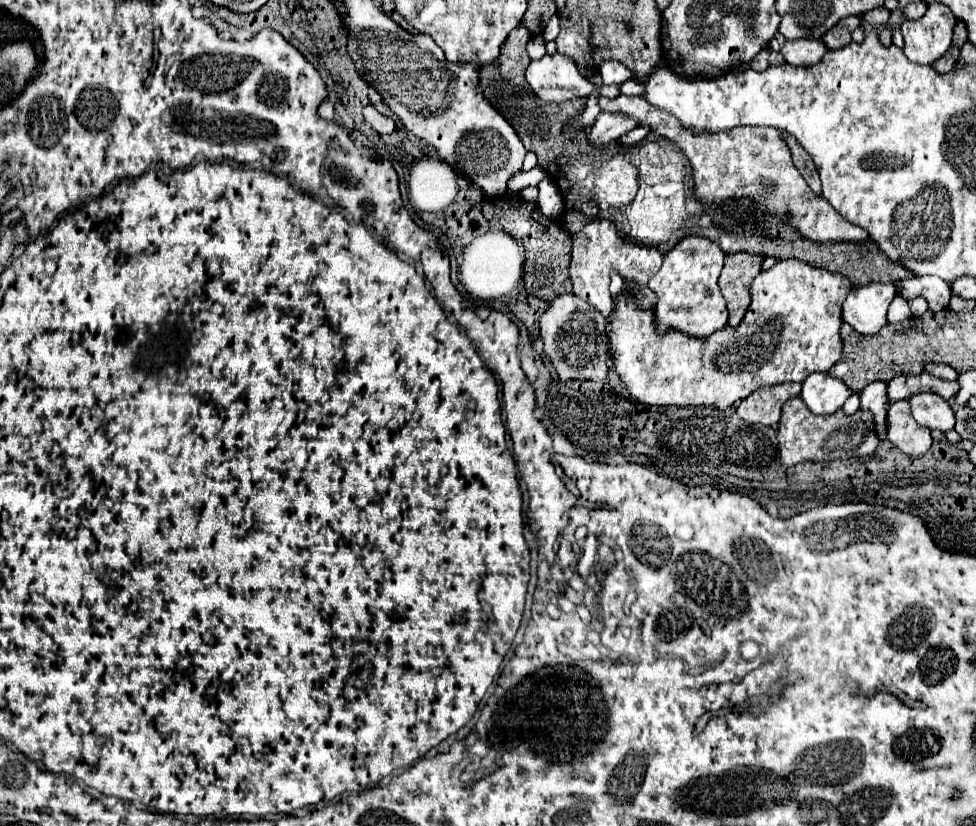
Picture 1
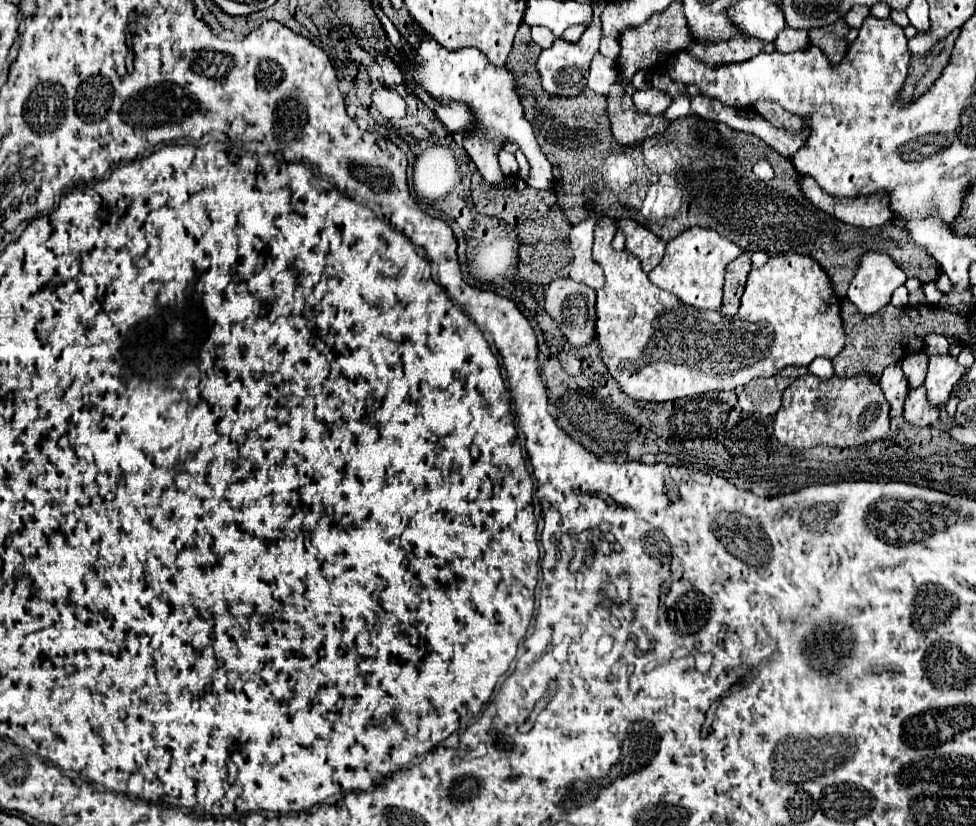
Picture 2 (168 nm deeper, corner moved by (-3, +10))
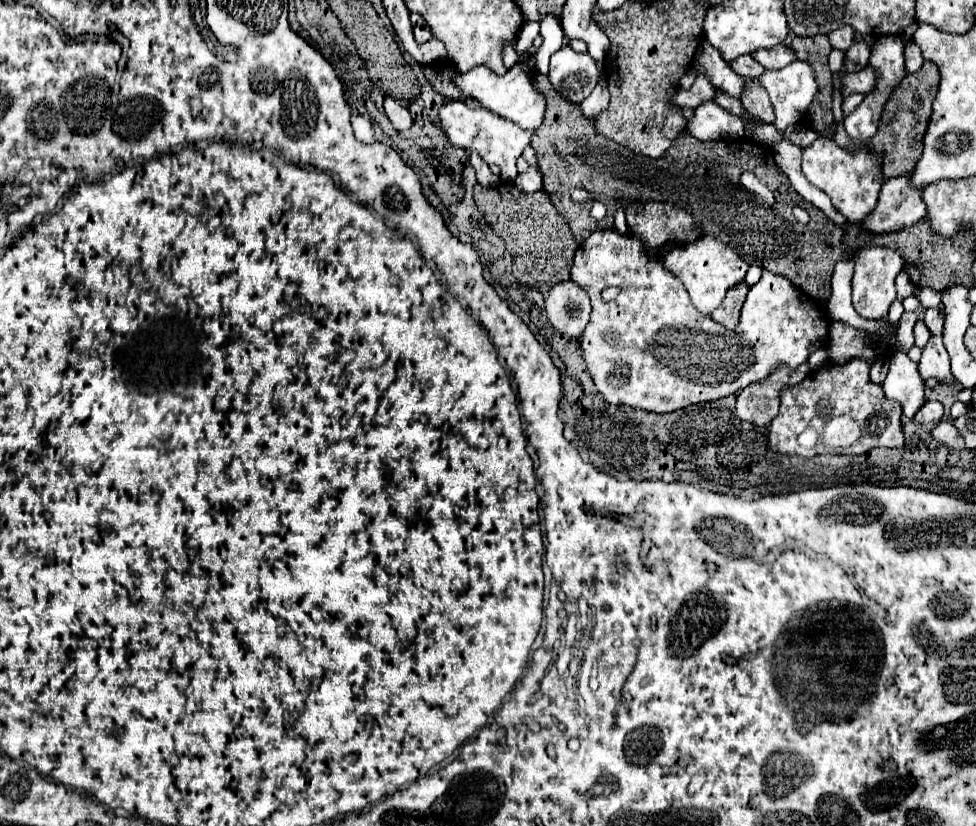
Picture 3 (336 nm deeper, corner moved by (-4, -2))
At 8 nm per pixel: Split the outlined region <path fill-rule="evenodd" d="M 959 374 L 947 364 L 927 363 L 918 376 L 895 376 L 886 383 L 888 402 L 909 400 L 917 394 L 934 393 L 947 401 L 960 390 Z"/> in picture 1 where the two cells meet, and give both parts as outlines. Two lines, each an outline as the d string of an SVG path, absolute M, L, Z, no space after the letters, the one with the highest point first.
M927 363L924 368L925 373L934 378L955 382L959 379L959 374L947 364Z
M925 371L918 376L895 376L886 383L886 396L890 403L909 400L909 398L922 393L934 393L951 401L959 390L958 381L949 382L934 378Z

